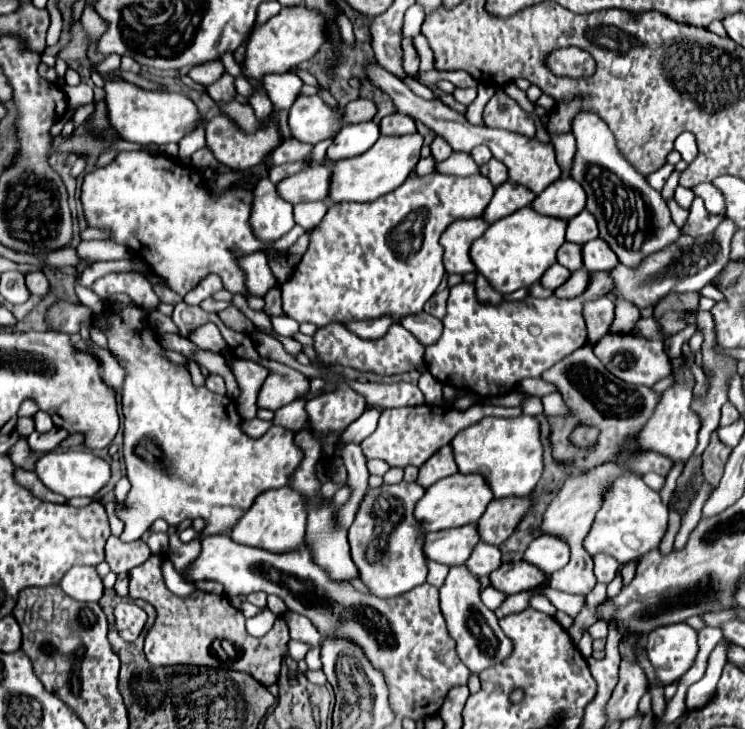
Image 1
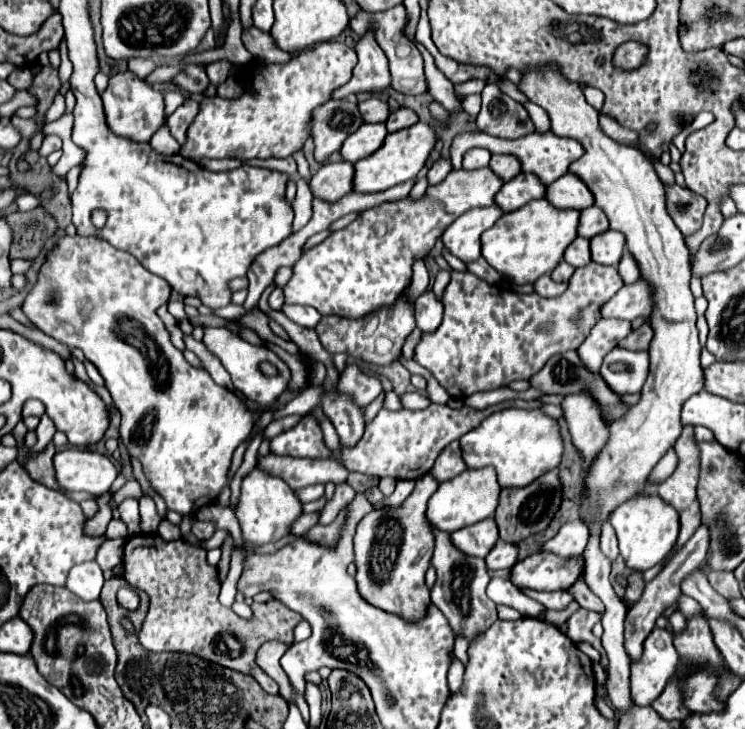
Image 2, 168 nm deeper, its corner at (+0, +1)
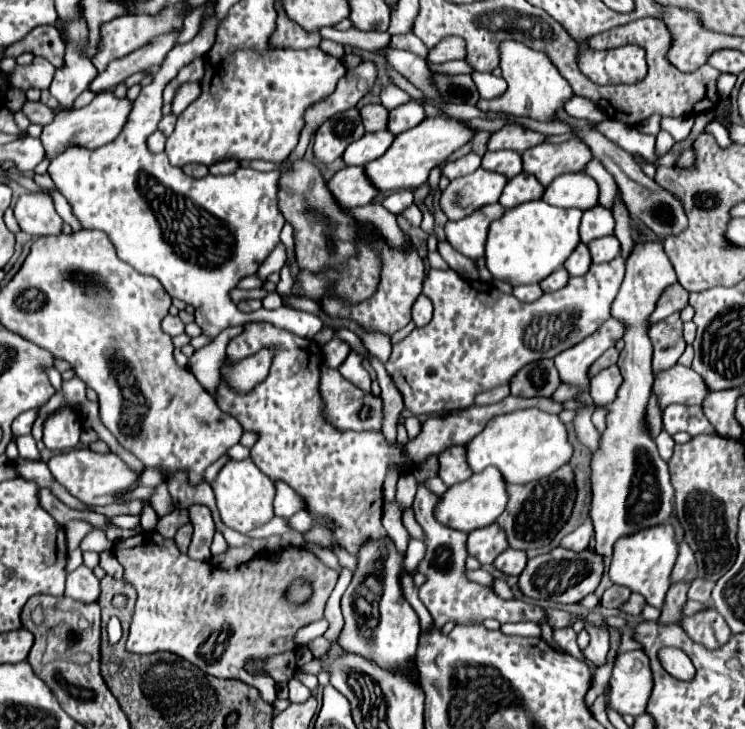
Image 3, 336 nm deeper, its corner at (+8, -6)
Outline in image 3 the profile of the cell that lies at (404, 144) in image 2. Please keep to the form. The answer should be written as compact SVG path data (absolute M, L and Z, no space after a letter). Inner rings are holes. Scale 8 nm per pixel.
M444 116L424 118L416 128L398 134L390 150L366 166L366 174L380 192L396 190L396 188L418 188L428 180L432 168L442 166L446 158L458 148L462 148L464 144L468 144L472 136L474 130L462 120L444 118Z

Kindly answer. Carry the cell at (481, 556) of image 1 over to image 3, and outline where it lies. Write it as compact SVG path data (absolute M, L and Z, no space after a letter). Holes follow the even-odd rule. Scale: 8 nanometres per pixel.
M508 548L508 550L504 550L504 552L496 558L494 566L496 566L500 572L504 572L506 576L518 576L518 574L522 574L522 570L526 568L526 562L528 562L526 552Z

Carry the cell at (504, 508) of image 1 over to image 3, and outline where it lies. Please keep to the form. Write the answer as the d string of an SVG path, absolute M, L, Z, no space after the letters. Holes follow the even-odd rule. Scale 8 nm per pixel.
M566 464L554 474L540 478L536 482L524 486L508 486L508 494L510 494L510 502L502 518L498 518L496 522L506 530L510 546L518 550L534 550L534 548L548 546L572 514L576 502L574 470Z

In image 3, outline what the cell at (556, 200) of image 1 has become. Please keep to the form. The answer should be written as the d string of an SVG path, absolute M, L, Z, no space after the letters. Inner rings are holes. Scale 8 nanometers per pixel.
M586 172L558 176L544 192L542 200L556 208L590 210L598 204L598 184Z

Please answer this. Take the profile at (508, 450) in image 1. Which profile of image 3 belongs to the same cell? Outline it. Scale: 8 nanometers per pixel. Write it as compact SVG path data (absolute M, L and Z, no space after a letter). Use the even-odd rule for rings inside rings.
M538 408L518 410L492 418L486 428L466 446L468 464L474 472L486 466L496 466L508 484L528 484L556 472L572 458L572 444L558 414L548 414Z

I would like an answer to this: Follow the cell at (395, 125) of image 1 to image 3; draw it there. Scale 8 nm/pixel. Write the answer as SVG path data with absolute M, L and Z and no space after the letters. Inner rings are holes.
M406 102L396 106L394 110L390 110L390 118L388 118L388 130L392 134L402 134L414 126L418 126L422 120L426 118L426 112L422 108L422 104L418 102Z

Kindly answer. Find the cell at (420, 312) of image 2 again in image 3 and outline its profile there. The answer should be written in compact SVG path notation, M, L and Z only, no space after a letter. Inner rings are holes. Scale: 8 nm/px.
M420 294L412 306L412 322L416 326L426 326L430 318L432 318L432 302L424 294Z

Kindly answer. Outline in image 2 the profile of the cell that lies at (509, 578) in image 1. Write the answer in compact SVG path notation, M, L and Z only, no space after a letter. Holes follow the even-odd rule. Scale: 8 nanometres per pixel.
M534 553L518 561L510 569L510 581L518 589L534 591L562 591L568 589L582 571L582 559L562 559L554 553Z

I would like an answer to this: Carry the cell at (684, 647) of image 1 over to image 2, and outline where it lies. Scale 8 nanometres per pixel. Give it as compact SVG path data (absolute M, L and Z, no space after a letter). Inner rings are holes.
M656 627L644 641L642 659L630 667L630 689L634 703L638 707L652 705L664 691L676 667L678 651L674 647L674 633Z

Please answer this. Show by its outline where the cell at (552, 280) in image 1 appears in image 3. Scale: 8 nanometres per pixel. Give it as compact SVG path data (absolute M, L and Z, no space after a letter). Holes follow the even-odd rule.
M558 268L556 272L552 272L548 278L544 278L542 282L540 282L540 288L544 290L544 292L554 292L554 290L560 290L562 286L566 286L566 282L568 282L568 272L566 272L566 268Z

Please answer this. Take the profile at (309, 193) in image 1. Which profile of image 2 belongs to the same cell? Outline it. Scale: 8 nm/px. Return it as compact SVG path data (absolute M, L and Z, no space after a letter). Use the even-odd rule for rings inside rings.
M348 161L324 163L310 179L310 191L316 199L338 201L340 197L352 193L354 165Z

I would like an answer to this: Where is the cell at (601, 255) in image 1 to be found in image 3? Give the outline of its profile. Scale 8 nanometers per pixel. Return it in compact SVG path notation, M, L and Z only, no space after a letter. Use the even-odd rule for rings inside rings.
M602 236L596 238L588 244L590 254L592 254L592 262L600 264L600 262L610 262L620 254L620 242L616 236Z

